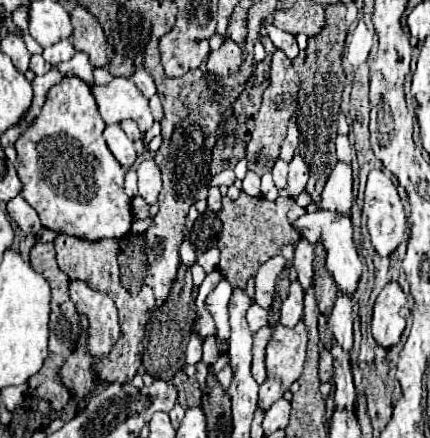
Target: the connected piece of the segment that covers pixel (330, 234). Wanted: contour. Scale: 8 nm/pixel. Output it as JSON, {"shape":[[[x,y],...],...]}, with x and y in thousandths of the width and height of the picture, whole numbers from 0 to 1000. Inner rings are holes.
{"shape":[[[716,484],[702,498],[693,498],[693,507],[684,507],[684,516],[698,525],[702,539],[712,539],[721,548],[721,557],[749,553],[749,562],[758,571],[758,612],[763,612],[777,648],[786,653],[786,662],[795,671],[819,676],[823,662],[833,658],[833,644],[837,644],[842,598],[837,598],[837,584],[828,575],[823,553],[819,553],[819,507],[814,507],[814,498],[795,493],[795,489]]]}

